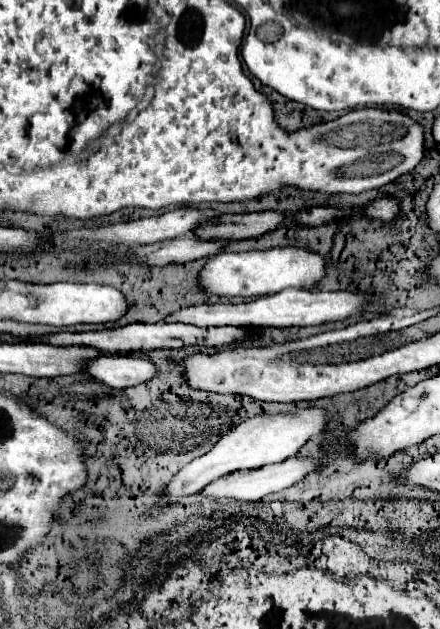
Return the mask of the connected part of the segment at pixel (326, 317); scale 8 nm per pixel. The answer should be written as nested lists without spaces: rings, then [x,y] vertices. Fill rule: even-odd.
[[[286,288],[278,294],[262,296],[246,304],[200,304],[192,308],[182,308],[164,318],[164,322],[180,322],[180,324],[192,324],[198,328],[210,328],[210,326],[236,326],[236,328],[248,328],[248,326],[318,326],[332,320],[346,320],[358,312],[362,312],[364,304],[368,302],[368,296],[354,294],[354,292],[308,292],[308,290],[296,290]]]

